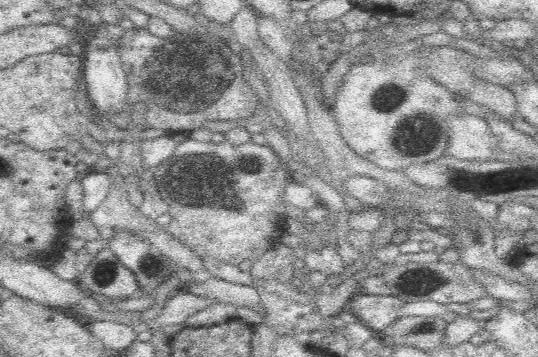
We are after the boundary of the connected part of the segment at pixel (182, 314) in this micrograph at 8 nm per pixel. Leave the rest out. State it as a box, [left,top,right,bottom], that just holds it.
[157,290,216,332]

